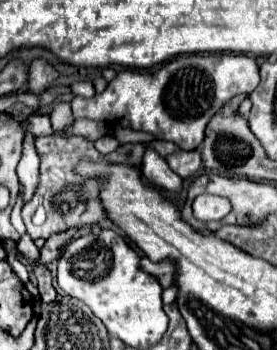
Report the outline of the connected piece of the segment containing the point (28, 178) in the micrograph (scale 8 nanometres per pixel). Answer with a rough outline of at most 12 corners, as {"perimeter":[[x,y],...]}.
{"perimeter":[[22,121],[24,151],[16,167],[22,201],[38,187],[40,157],[34,133]]}

